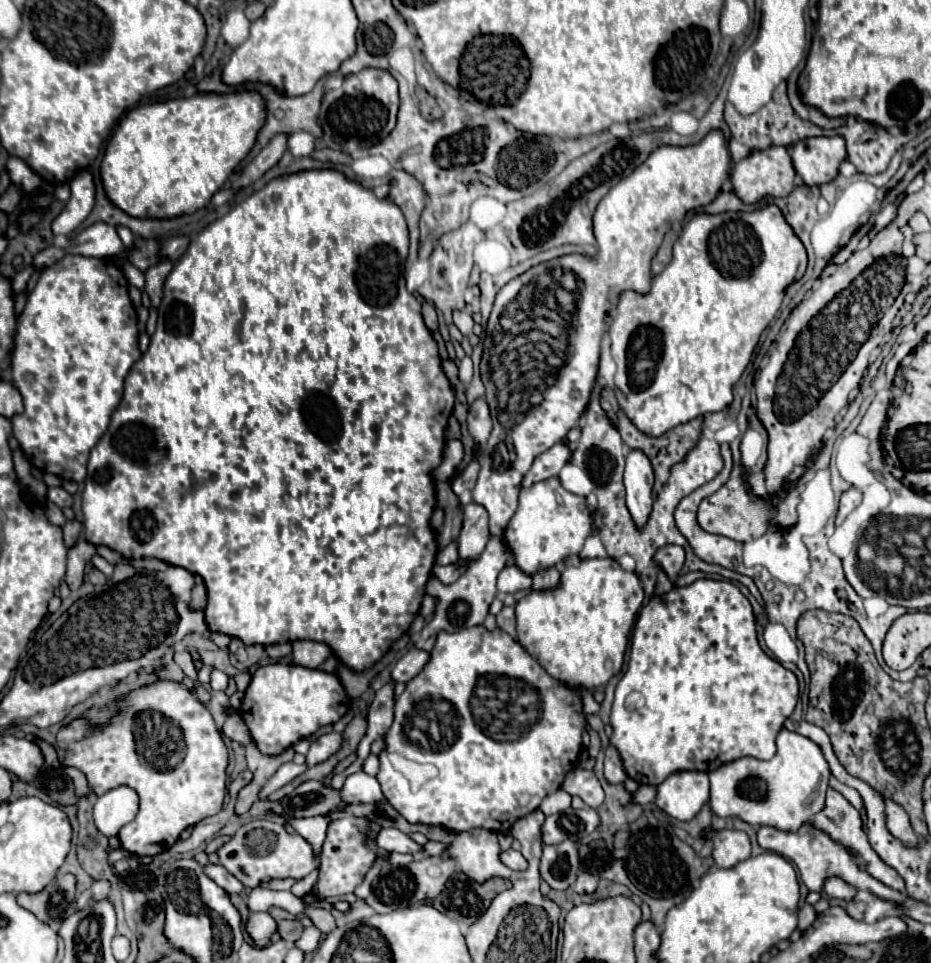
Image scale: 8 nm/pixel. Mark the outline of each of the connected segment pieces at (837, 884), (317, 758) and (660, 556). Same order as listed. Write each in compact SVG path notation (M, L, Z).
M831 878L825 882L825 894L831 898L843 898L843 900L851 900L855 898L855 888L851 888L849 884L845 884L839 878Z
M329 732L319 736L311 742L311 748L307 752L307 766L315 766L319 762L325 762L329 756L333 756L341 748L343 736L339 732Z
M667 546L655 554L655 560L667 572L671 582L675 582L683 568L683 562L685 562L685 550L681 546Z

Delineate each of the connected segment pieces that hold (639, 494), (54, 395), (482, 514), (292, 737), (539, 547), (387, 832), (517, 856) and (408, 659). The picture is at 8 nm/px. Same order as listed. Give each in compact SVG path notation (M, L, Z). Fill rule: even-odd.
M639 450L627 452L625 490L627 508L633 516L635 526L641 530L647 524L653 510L653 470L647 456Z
M67 254L63 256L59 262L55 262L53 266L45 268L39 278L35 288L31 290L27 304L19 316L17 322L17 334L15 334L15 352L13 352L13 360L11 360L11 378L13 378L13 386L19 390L21 398L23 398L23 414L13 416L13 436L17 438L19 446L23 448L25 458L39 468L41 472L51 472L57 474L59 478L67 478L67 480L75 480L75 482L83 482L85 474L87 474L87 460L89 460L89 452L91 448L97 444L99 436L107 430L107 424L111 420L113 410L117 408L121 396L123 396L123 384L127 374L131 372L131 366L141 358L141 350L137 344L137 314L133 308L133 302L127 294L127 278L123 274L123 270L115 264L113 258L85 258L85 256L73 256Z
M465 504L463 506L463 530L457 540L459 544L459 558L461 560L477 560L487 542L489 542L489 516L487 510L479 504Z
M267 664L263 668L257 668L257 672L253 674L253 680L243 698L241 716L249 726L251 738L255 740L255 744L259 744L259 748L263 748L263 752L283 752L283 748L289 748L299 738L309 738L317 728L325 724L335 724L347 712L349 698L345 696L343 688L335 674L323 670ZM327 704L331 704L331 708L325 708Z
M547 478L547 480L541 480L541 482L531 484L529 488L521 488L519 508L517 508L515 516L511 518L507 530L505 530L505 542L507 542L507 546L515 554L515 564L521 570L525 570L527 574L533 574L537 568L555 566L555 564L563 562L567 556L579 554L581 548L583 548L585 538L591 534L591 528L593 528L593 514L587 510L585 498L567 492L561 486L559 478Z
M381 828L377 832L375 844L383 852L409 852L409 854L417 854L419 852L419 844L415 844L407 834L403 834L397 828Z
M505 850L505 852L501 854L501 860L503 860L503 864L509 866L511 870L525 870L525 868L527 868L525 856L523 856L521 852L517 852L517 850Z
M411 648L403 658L399 658L399 662L395 664L393 672L391 672L391 680L393 682L407 682L413 676L419 674L419 670L425 666L425 662L429 660L429 652L425 650L417 650Z

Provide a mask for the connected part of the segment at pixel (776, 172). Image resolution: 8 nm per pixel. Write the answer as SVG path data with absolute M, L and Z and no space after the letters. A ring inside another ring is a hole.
M775 146L775 148L767 148L763 152L749 154L731 172L731 184L733 184L735 196L745 204L757 204L759 200L763 200L767 196L773 196L773 198L787 196L795 186L795 170L793 170L787 148Z

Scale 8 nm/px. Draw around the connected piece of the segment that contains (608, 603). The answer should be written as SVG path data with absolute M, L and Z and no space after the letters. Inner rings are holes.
M583 558L577 566L561 570L561 586L555 590L531 590L515 604L517 640L559 682L571 688L599 688L621 672L629 648L629 636L643 604L643 586L635 572L627 572L613 558Z

